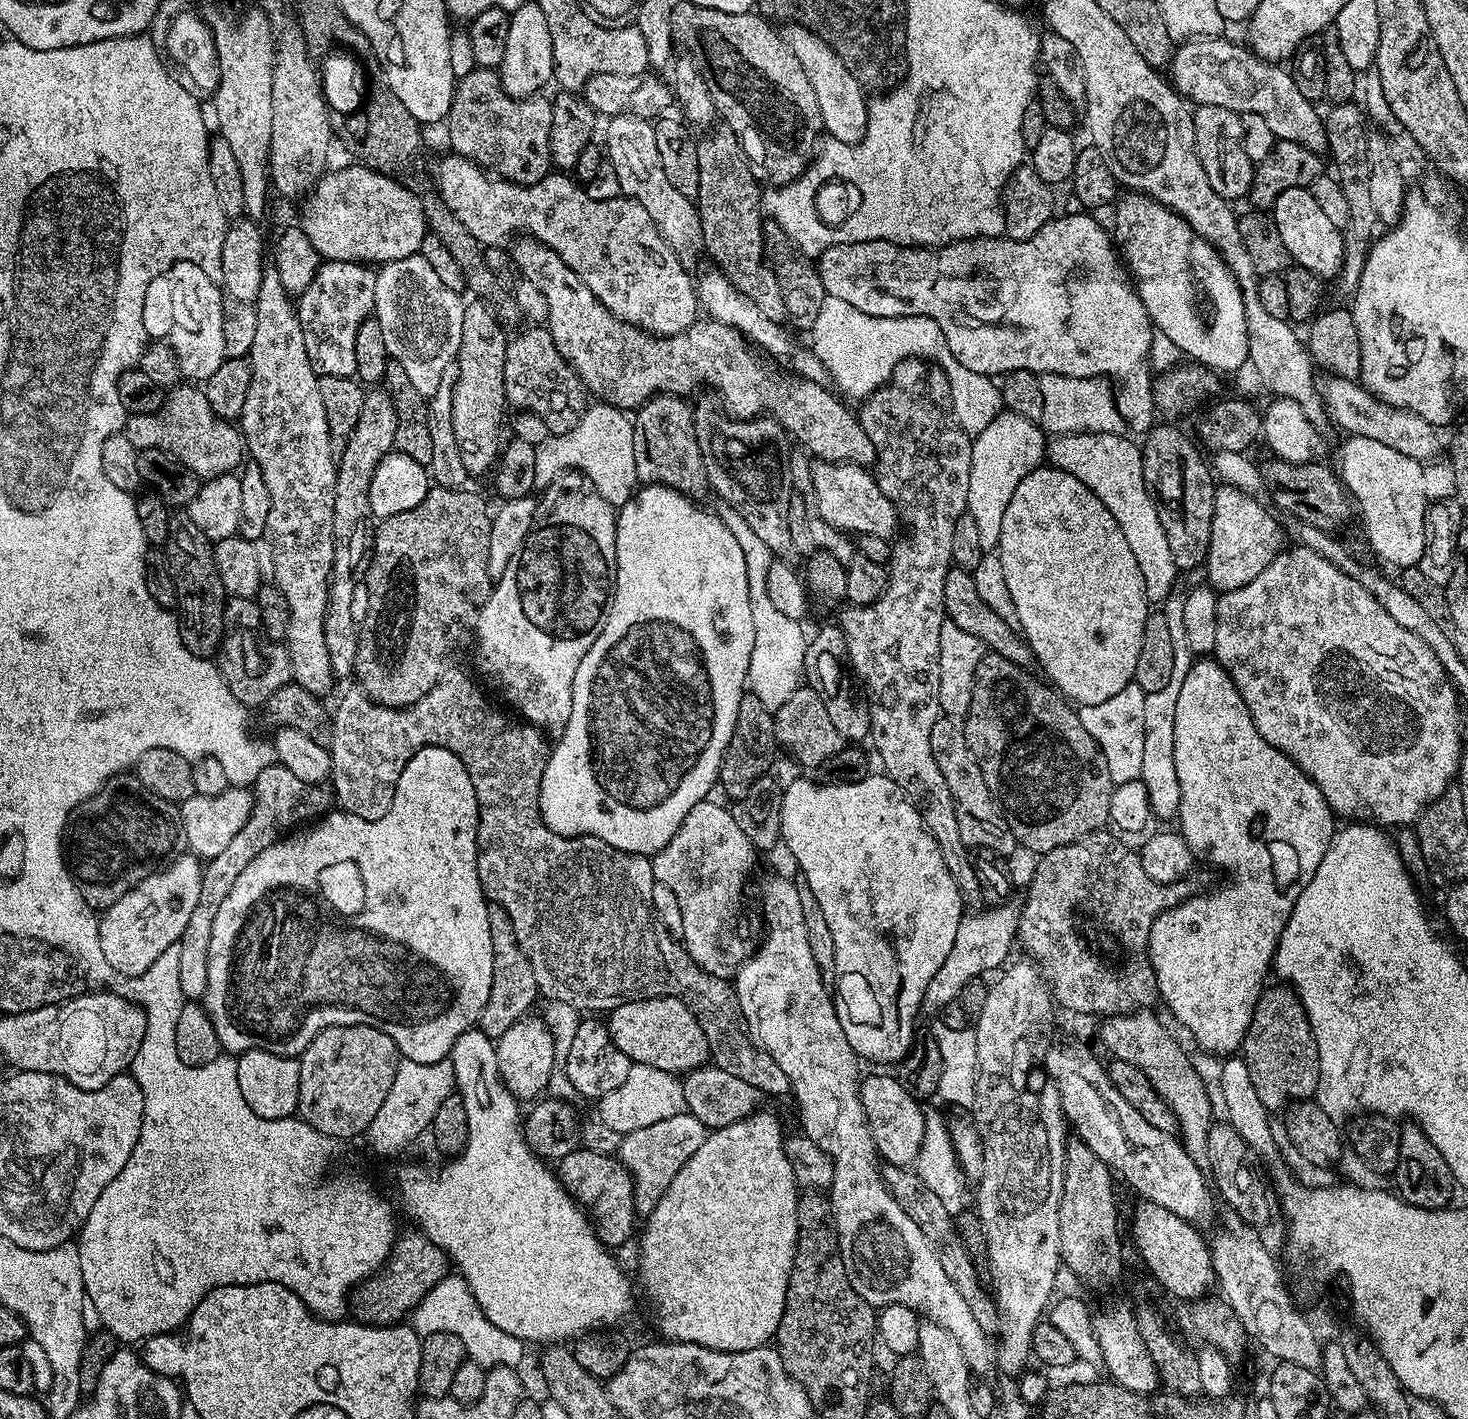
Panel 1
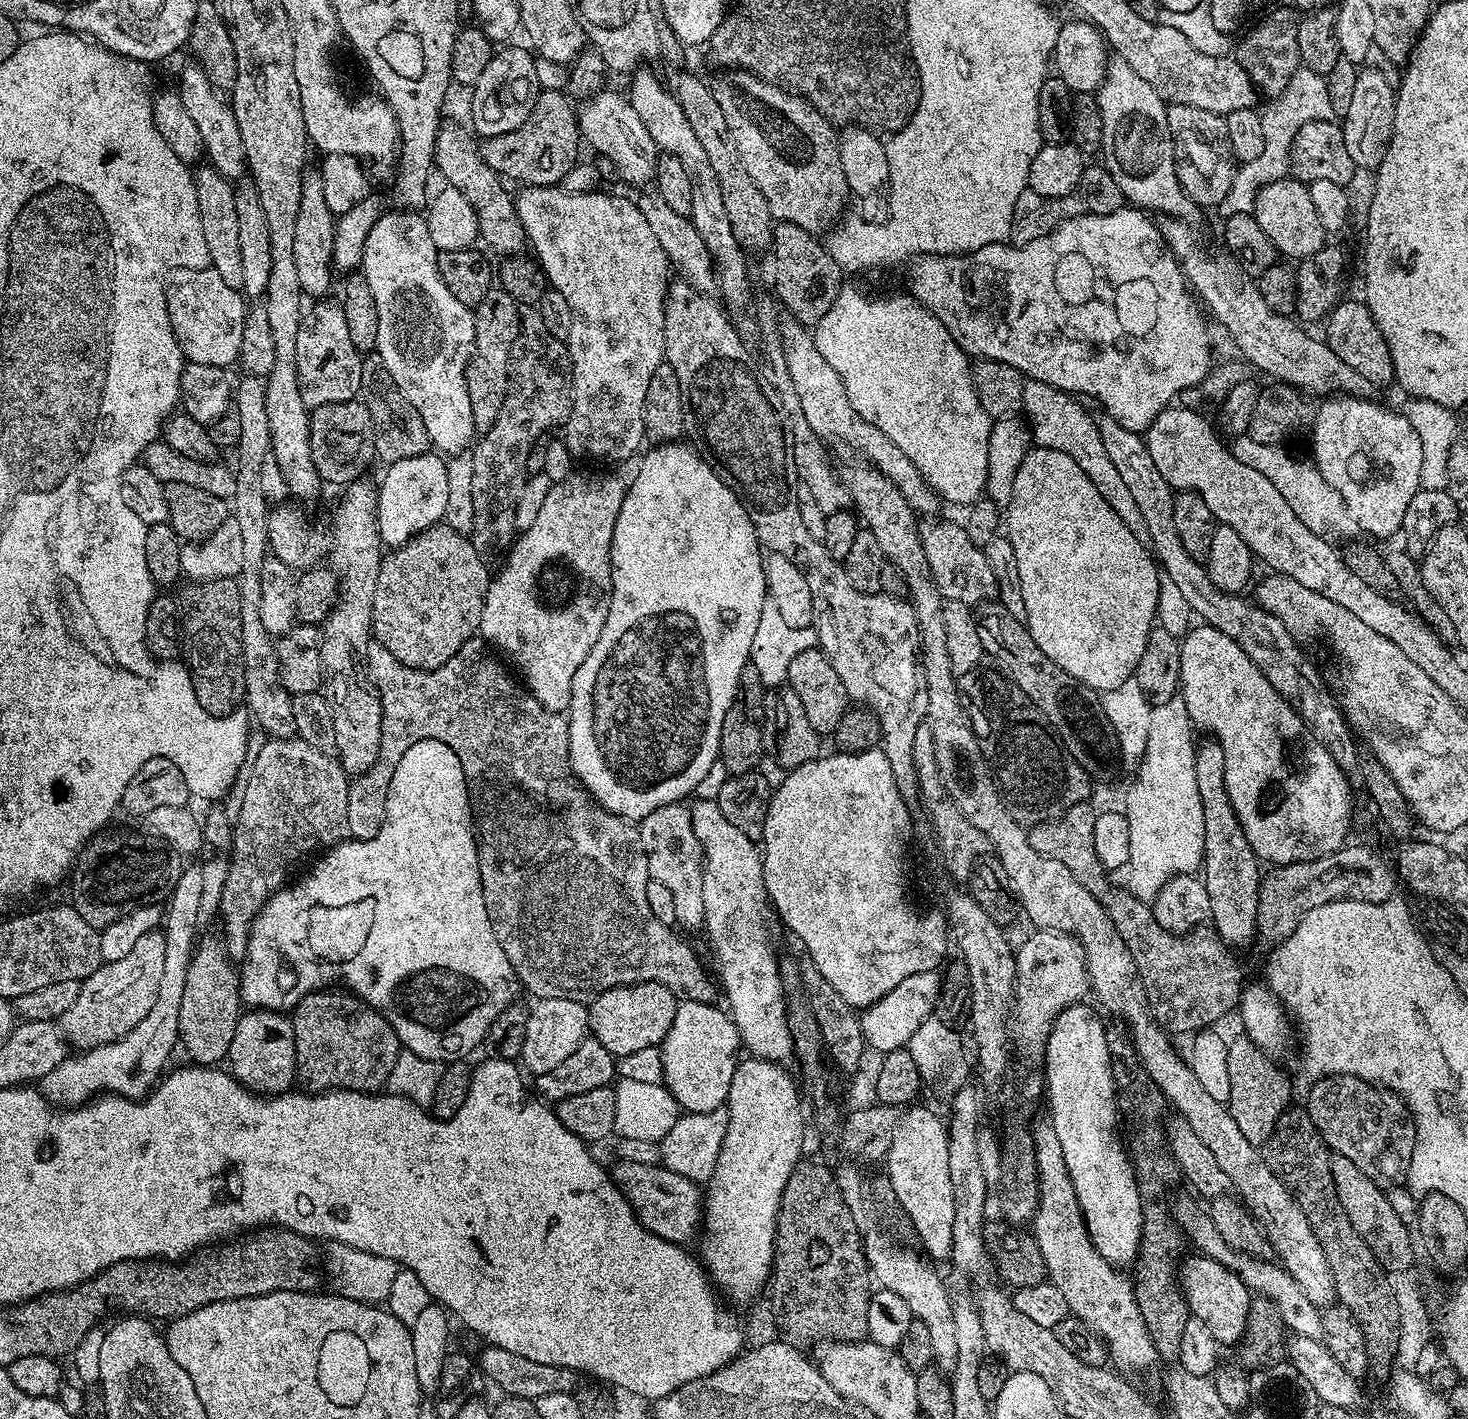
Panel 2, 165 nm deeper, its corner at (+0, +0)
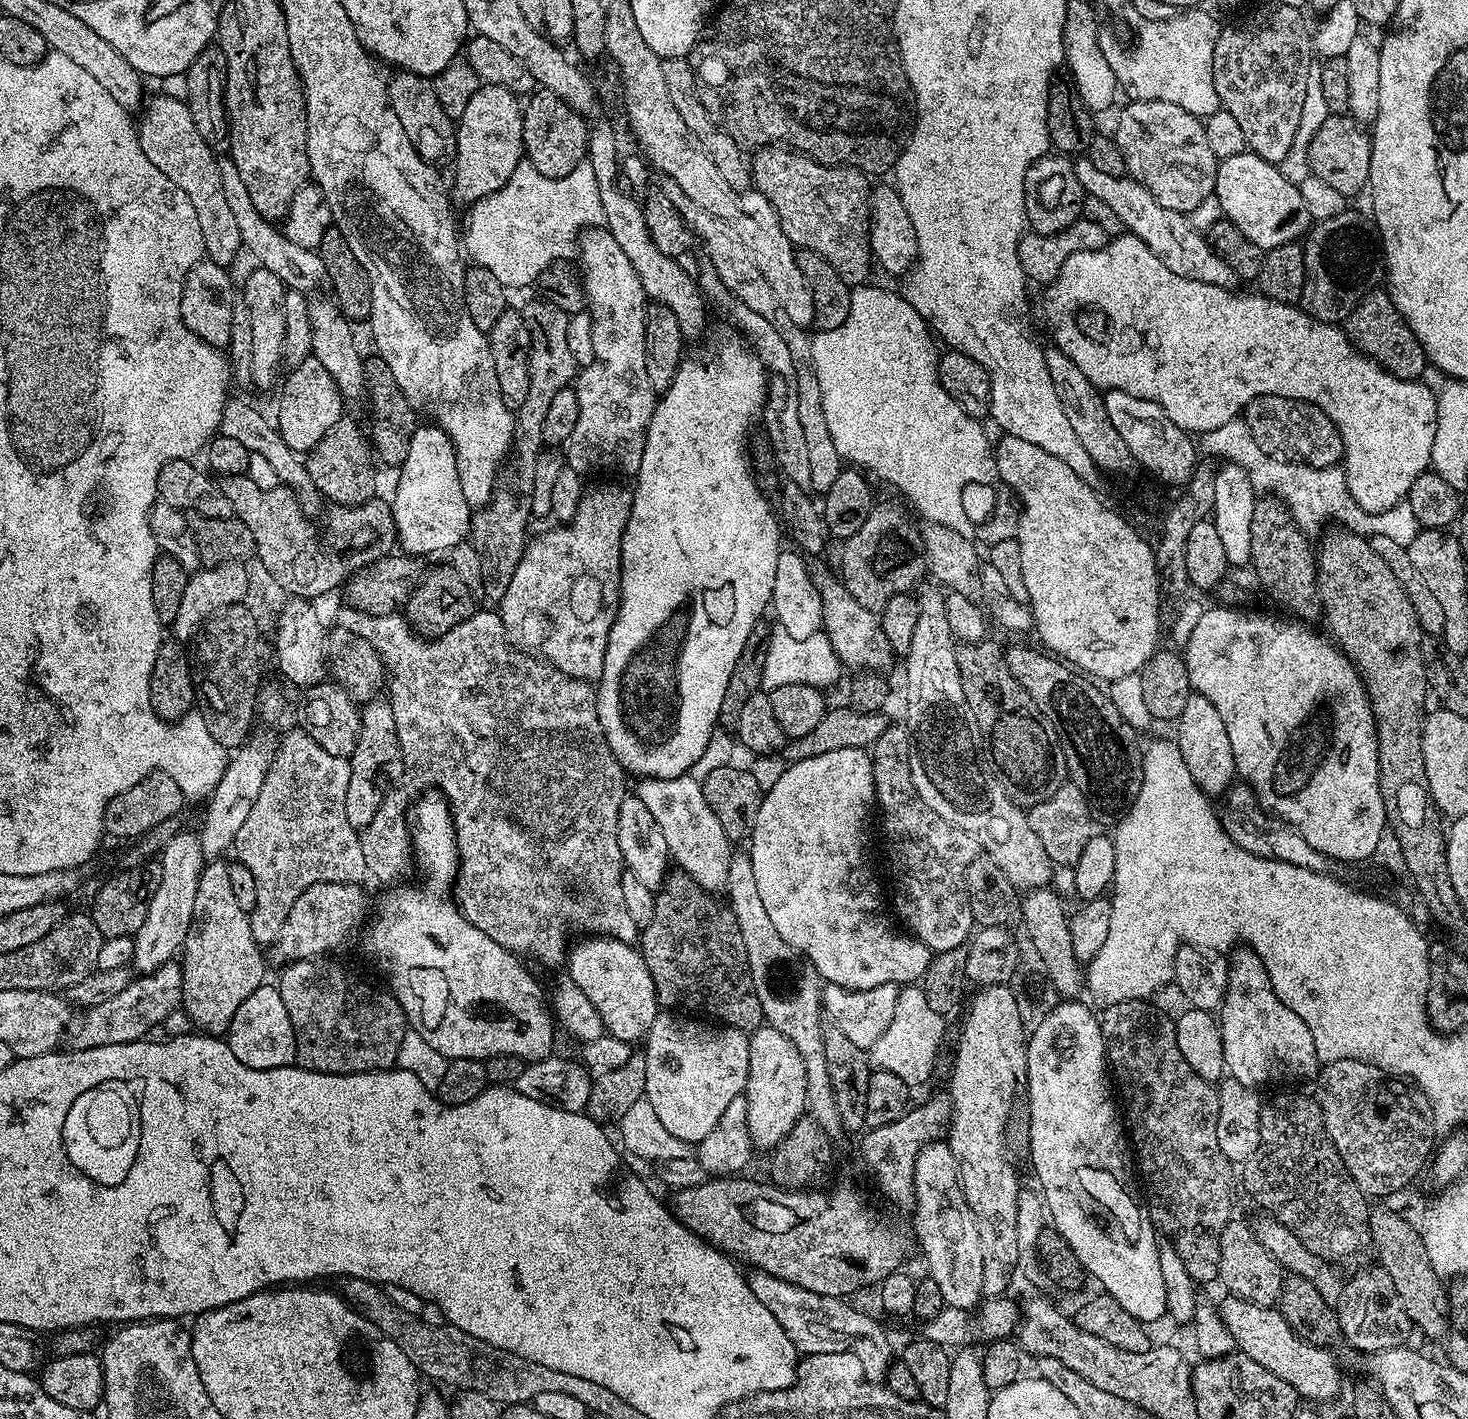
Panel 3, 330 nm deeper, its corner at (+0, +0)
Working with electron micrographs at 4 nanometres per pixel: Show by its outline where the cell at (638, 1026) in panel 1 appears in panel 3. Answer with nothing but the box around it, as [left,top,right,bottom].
[566,937,661,1042]

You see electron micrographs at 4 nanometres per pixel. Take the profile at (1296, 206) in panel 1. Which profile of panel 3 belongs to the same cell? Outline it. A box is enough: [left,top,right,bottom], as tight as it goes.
[1214,150,1313,250]

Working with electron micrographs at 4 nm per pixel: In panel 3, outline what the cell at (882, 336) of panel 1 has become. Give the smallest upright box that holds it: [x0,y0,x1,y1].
[811,287,997,536]

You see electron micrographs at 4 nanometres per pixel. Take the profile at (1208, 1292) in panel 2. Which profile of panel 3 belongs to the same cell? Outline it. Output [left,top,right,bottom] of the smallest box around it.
[1218,1294,1340,1401]

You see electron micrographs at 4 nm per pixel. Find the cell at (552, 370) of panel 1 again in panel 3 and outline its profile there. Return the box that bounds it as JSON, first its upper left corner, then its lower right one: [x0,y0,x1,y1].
[470,298,578,602]

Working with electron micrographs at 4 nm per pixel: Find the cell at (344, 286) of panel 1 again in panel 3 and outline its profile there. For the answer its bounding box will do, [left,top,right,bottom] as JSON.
[274,354,345,454]

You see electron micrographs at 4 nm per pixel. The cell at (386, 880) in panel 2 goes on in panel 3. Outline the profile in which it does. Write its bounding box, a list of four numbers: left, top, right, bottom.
[367,791,557,1062]

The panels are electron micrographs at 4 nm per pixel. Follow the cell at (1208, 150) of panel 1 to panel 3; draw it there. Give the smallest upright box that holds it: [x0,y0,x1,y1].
[1114,100,1218,214]

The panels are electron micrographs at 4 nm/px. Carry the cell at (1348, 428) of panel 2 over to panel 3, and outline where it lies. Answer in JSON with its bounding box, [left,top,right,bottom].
[1043,234,1436,512]

